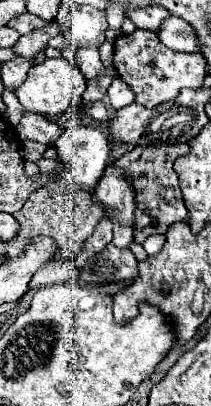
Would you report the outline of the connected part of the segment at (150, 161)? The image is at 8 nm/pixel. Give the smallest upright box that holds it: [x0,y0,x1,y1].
[116,148,188,242]

